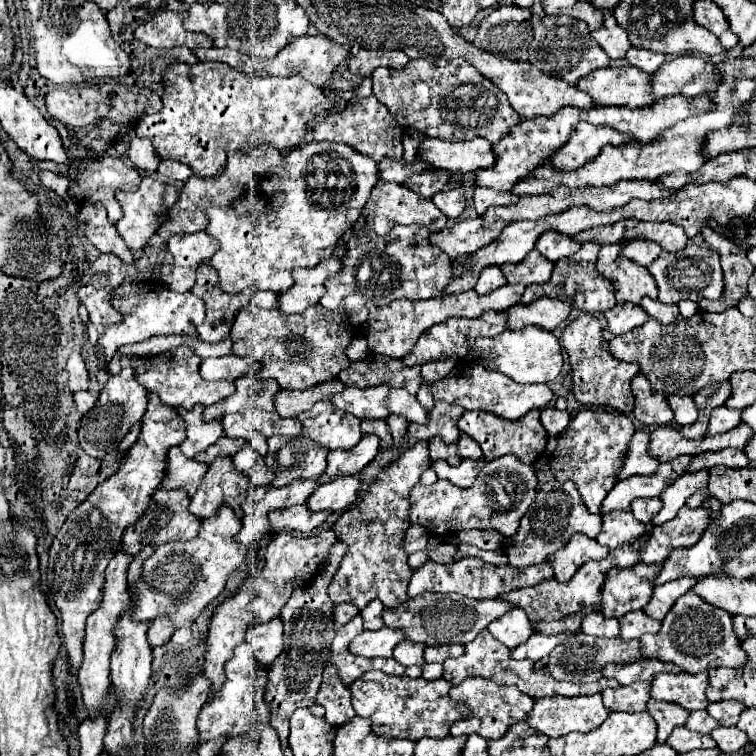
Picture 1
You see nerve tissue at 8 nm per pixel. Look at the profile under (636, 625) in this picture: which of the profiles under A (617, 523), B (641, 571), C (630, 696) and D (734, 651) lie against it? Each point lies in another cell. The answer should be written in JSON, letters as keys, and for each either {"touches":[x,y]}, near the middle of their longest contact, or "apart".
{"A":"apart","B":{"touches":[630,611]},"C":"apart","D":{"touches":[652,632]}}

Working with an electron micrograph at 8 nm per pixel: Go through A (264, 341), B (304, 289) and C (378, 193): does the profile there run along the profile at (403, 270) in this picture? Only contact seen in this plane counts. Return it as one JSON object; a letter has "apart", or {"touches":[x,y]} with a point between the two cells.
{"A":{"touches":[337,314]},"B":{"touches":[327,279]},"C":{"touches":[397,225]}}

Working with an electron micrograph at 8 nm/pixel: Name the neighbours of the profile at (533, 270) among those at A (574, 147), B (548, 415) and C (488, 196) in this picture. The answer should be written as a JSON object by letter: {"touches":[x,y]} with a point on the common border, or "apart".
{"A":"apart","B":"apart","C":"apart"}

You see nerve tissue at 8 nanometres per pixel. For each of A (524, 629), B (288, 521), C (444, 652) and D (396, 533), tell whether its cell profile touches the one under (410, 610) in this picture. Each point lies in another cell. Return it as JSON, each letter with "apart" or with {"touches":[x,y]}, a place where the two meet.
{"A":{"touches":[500,616]},"B":"apart","C":{"touches":[445,645]},"D":{"touches":[397,605]}}

